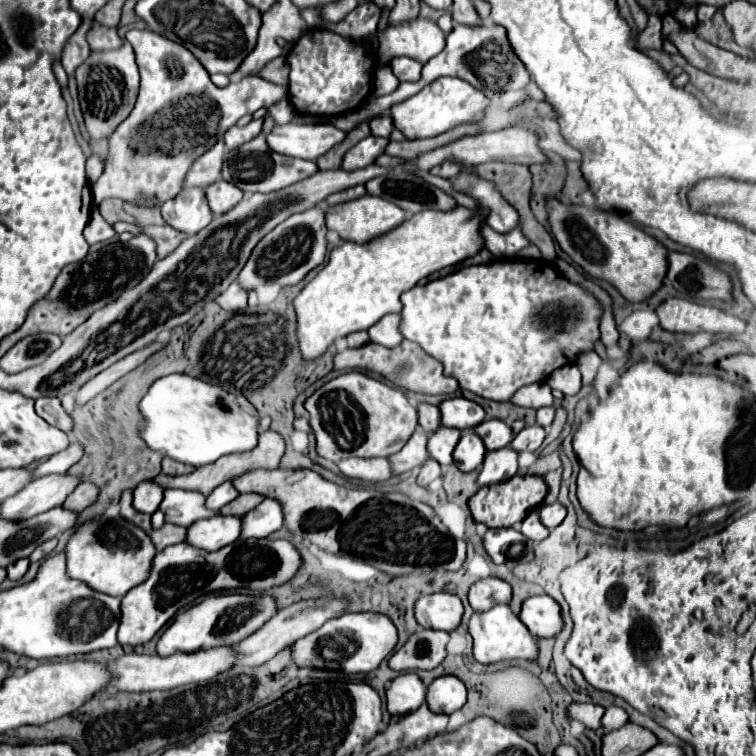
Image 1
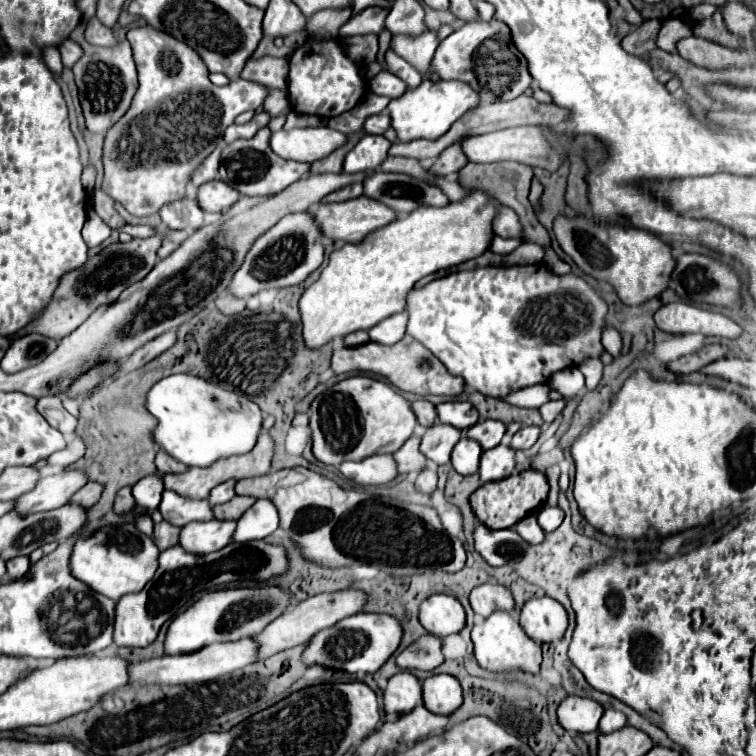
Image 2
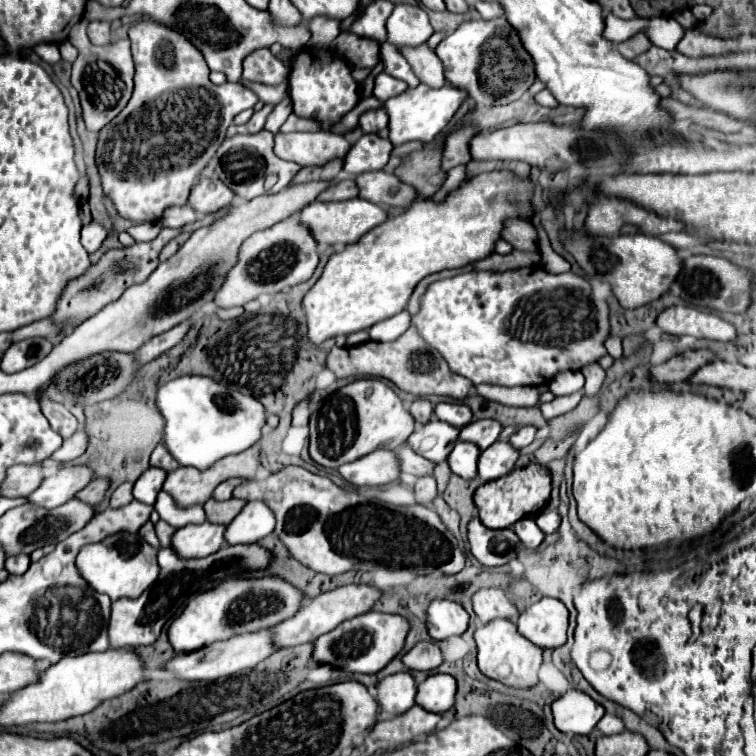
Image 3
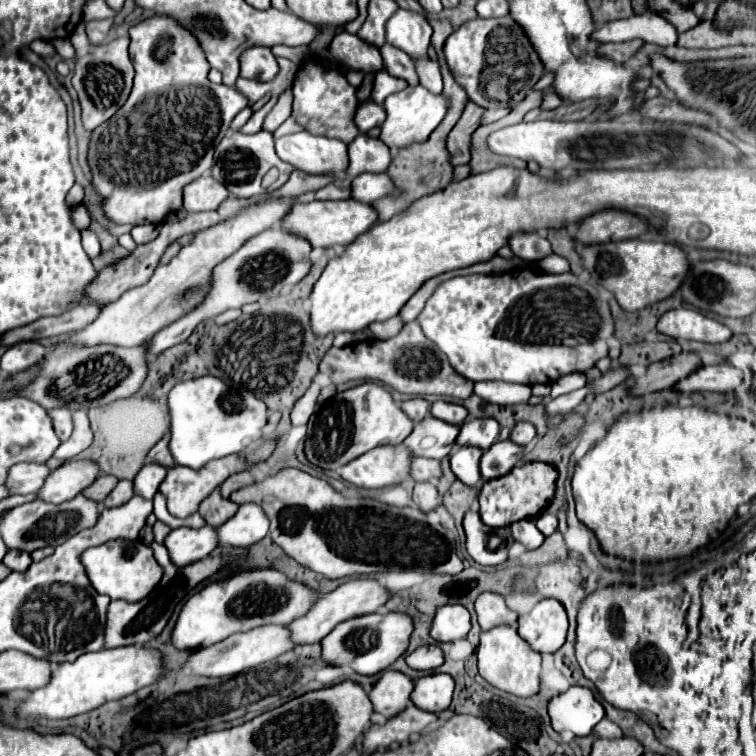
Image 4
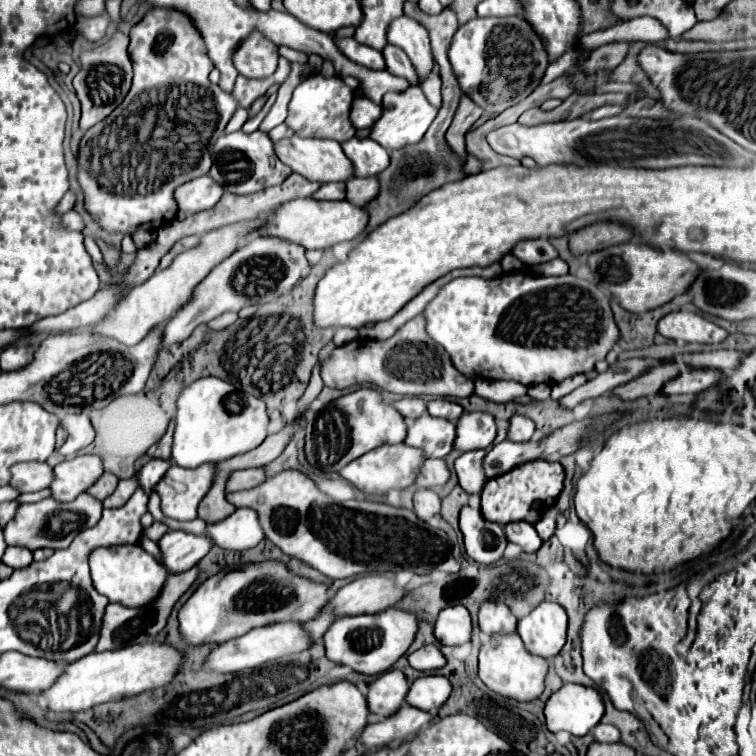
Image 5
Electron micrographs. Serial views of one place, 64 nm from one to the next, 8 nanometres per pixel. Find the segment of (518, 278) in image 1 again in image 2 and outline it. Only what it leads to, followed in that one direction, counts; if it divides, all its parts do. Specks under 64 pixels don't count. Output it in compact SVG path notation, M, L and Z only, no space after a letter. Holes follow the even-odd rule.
M528 264L510 268L488 266L432 280L424 288L414 288L408 294L408 312L410 320L406 332L438 356L450 374L462 376L466 386L484 396L502 398L526 386L546 384L554 372L580 366L586 358L598 358L604 350L600 338L606 326L604 318L608 306L580 276L558 276L546 270L544 264Z

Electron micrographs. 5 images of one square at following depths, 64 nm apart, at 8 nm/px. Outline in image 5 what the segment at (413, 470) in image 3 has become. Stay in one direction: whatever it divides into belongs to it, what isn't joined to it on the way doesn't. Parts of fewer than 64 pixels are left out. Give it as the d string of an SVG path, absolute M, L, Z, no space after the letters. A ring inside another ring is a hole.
M428 458L422 466L418 480L416 480L416 486L418 488L440 488L448 482L448 478L450 478L450 470L448 470L446 462Z

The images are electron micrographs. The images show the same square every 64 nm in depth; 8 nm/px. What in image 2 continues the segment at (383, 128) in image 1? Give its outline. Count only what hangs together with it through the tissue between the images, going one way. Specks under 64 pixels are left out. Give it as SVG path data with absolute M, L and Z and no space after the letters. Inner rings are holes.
M386 110L376 116L368 116L368 120L364 122L366 134L384 134L388 126L390 126L390 114Z

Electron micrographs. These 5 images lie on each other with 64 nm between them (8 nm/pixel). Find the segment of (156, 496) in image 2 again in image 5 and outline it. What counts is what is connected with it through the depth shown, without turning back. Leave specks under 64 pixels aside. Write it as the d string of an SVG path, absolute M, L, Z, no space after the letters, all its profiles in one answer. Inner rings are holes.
M152 458L140 472L140 486L150 494L152 488L158 484L158 480L166 474L166 470L172 466L170 460L162 460L162 458Z

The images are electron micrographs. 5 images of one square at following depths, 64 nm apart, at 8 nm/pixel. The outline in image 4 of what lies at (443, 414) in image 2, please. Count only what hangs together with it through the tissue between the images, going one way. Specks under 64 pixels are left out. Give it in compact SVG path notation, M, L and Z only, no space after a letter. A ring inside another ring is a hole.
M436 400L430 406L430 414L434 418L440 418L440 420L450 422L450 424L456 424L456 426L460 426L466 420L466 416L468 416L468 412L466 412L464 406L452 404L452 402L444 402L444 400Z

